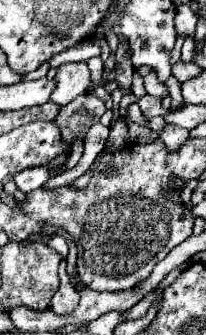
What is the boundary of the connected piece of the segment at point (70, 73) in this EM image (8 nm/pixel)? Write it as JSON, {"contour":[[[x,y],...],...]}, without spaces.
{"contour":[[[77,62],[77,64],[61,64],[57,68],[55,76],[55,90],[51,94],[51,100],[59,106],[69,104],[73,98],[81,96],[87,92],[91,78],[89,78],[89,68],[87,62]]]}

